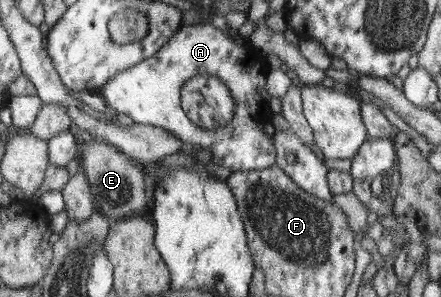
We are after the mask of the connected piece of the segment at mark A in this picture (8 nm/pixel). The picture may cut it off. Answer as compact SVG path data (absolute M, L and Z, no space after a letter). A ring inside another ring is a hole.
M216 23L213 24L192 24L192 25L181 25L177 29L177 32L174 34L172 39L161 49L160 52L156 53L154 56L150 57L149 60L142 61L141 64L134 65L134 68L122 71L118 73L117 76L113 78L110 82L106 82L104 86L102 86L103 94L100 95L100 98L104 101L106 105L106 109L112 109L116 111L116 113L123 113L134 120L135 125L138 124L150 124L155 125L156 127L161 127L166 131L169 131L172 135L175 135L178 139L181 139L183 143L188 143L188 145L193 145L198 150L208 149L212 153L212 161L211 164L220 165L220 167L231 169L235 172L238 171L251 171L251 170L262 170L270 168L271 165L276 163L277 159L277 148L274 145L273 136L269 136L261 125L264 122L270 121L270 115L267 117L262 117L262 107L266 107L266 103L270 101L270 97L268 97L268 93L266 93L266 61L264 61L264 52L256 49L252 43L247 45L236 45L230 37L228 37L228 33L224 33L224 31L220 31L220 28ZM196 75L214 75L214 77L218 77L228 90L230 90L230 97L234 99L234 103L236 103L236 110L234 110L234 118L232 118L232 122L226 125L225 127L219 127L218 129L206 129L204 127L198 127L196 124L192 123L186 114L184 114L184 110L182 110L182 98L180 98L180 89L184 87L184 83L188 81L188 79L192 79L192 77L196 77Z

